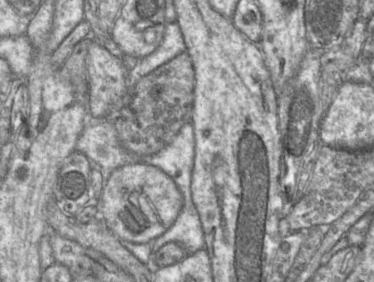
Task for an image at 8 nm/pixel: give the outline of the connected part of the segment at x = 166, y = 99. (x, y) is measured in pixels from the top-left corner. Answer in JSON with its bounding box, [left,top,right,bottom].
[114,51,195,157]

